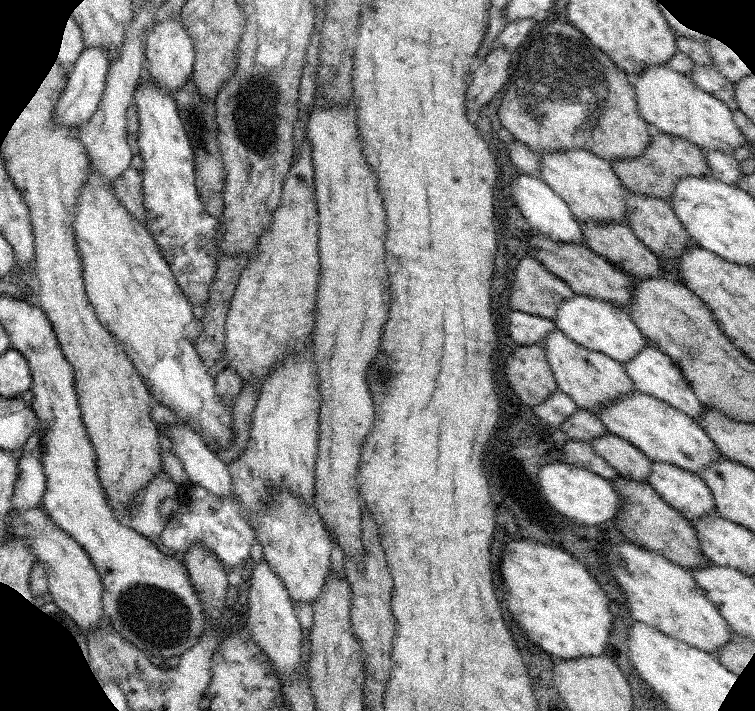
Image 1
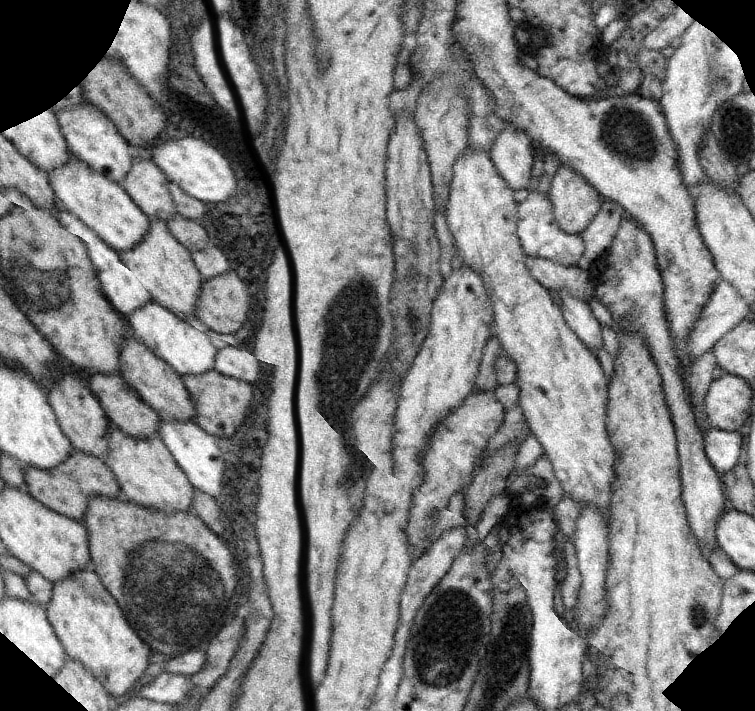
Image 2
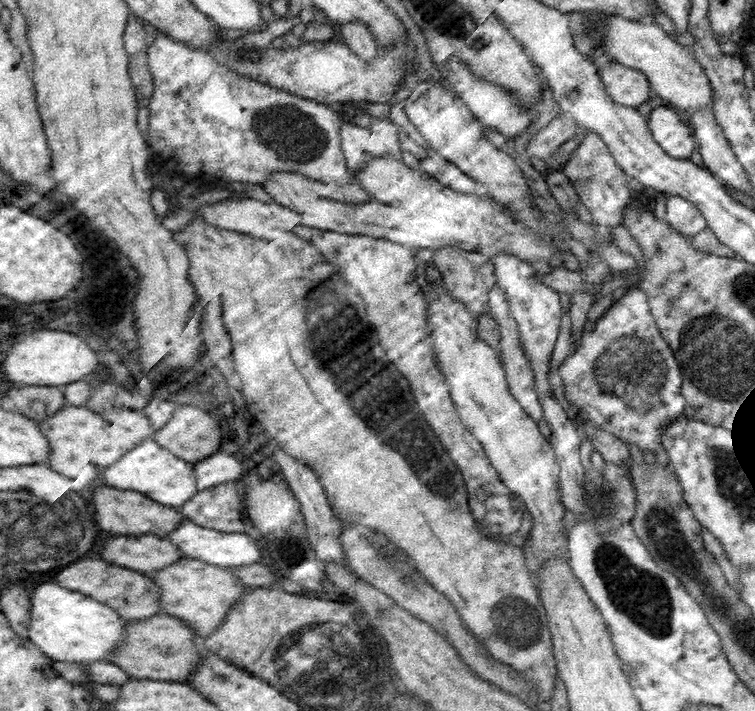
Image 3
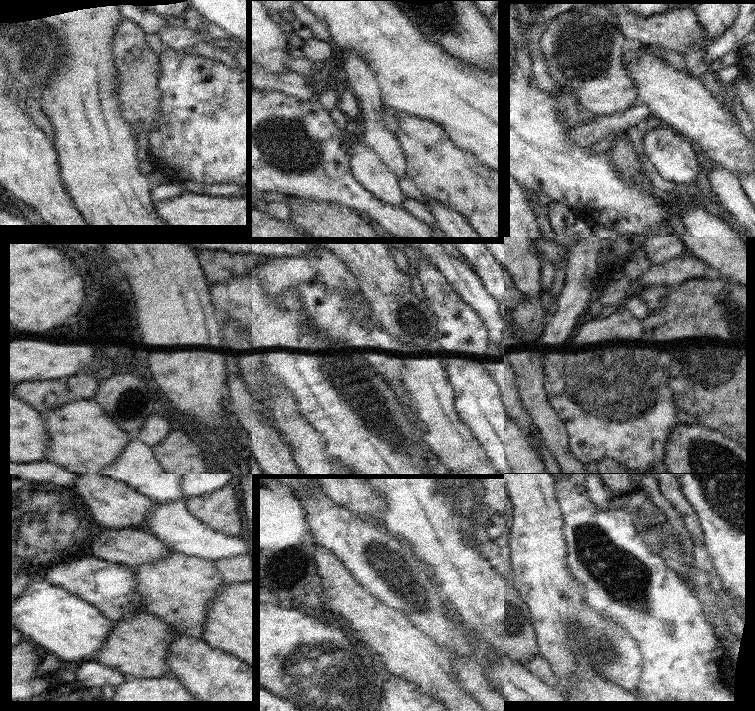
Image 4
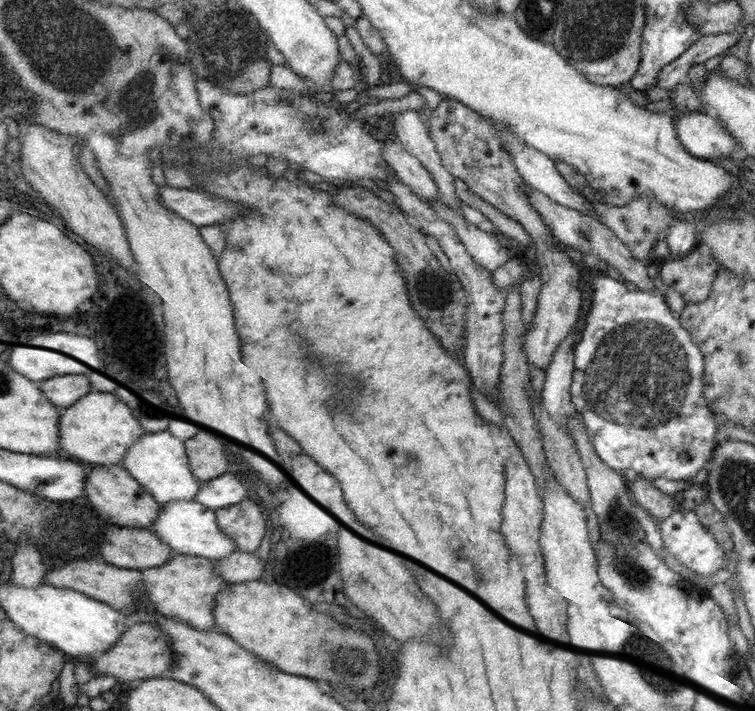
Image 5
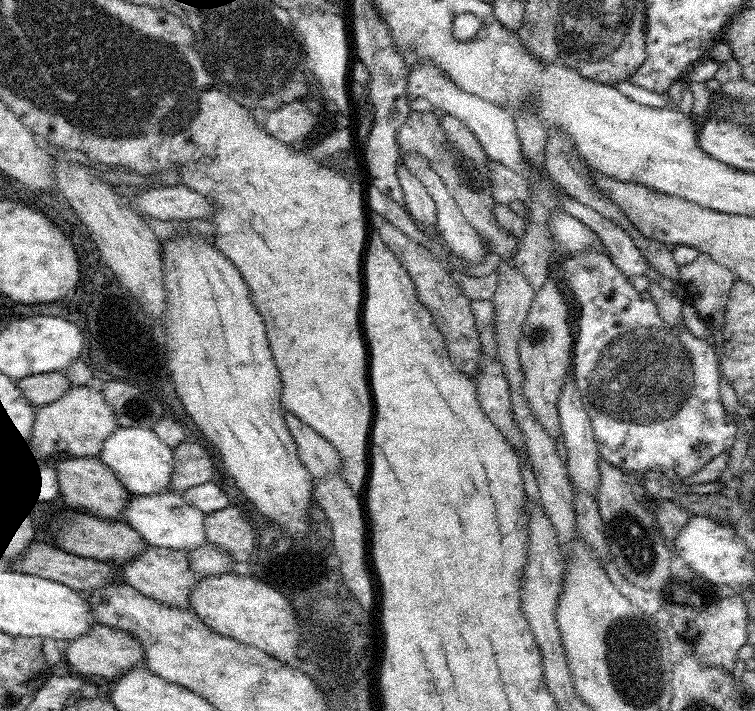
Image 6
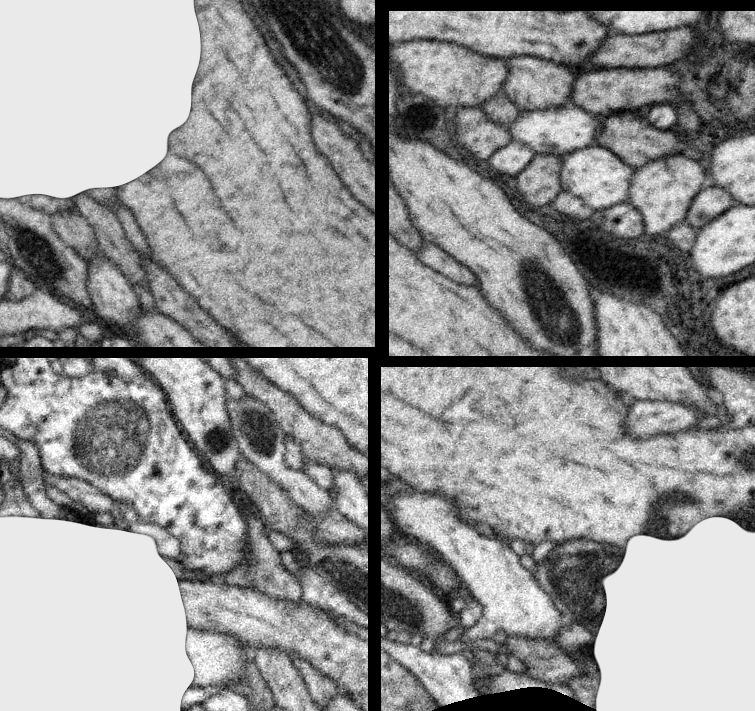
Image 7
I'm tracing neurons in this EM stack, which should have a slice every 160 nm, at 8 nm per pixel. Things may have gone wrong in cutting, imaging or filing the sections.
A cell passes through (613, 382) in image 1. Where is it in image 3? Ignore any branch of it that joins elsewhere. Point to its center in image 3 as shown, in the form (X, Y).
(85, 447)

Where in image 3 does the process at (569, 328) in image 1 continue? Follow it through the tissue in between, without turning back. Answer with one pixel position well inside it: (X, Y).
(168, 479)

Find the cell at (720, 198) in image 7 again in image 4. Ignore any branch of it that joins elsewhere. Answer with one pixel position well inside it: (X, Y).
(46, 396)

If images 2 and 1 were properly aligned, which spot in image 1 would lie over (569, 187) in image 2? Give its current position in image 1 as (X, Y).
(206, 559)

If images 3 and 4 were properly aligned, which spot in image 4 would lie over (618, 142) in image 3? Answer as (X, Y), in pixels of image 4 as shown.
(613, 165)

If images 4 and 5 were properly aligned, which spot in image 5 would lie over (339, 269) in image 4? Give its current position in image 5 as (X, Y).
(356, 241)

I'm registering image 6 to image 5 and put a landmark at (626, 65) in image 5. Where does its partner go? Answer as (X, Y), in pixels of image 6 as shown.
(628, 71)

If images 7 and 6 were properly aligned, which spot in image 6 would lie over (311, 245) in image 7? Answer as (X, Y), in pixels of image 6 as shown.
(383, 474)

